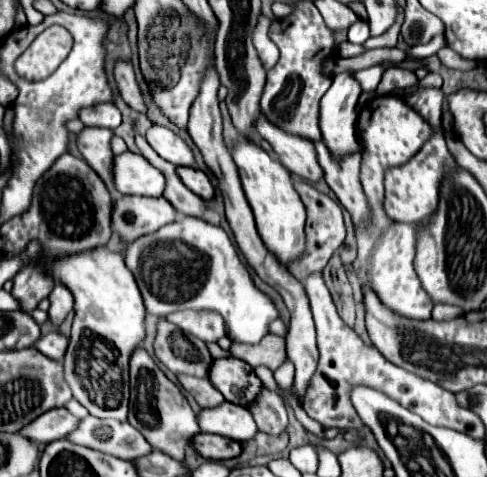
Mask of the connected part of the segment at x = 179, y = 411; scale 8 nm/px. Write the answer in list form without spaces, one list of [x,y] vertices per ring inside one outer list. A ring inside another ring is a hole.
[[[140,348],[132,354],[130,362],[130,404],[128,404],[128,422],[152,444],[152,448],[176,458],[185,460],[188,442],[200,434],[200,426],[194,410],[190,408],[184,394],[174,382],[170,382],[164,372],[154,364],[152,356]]]

